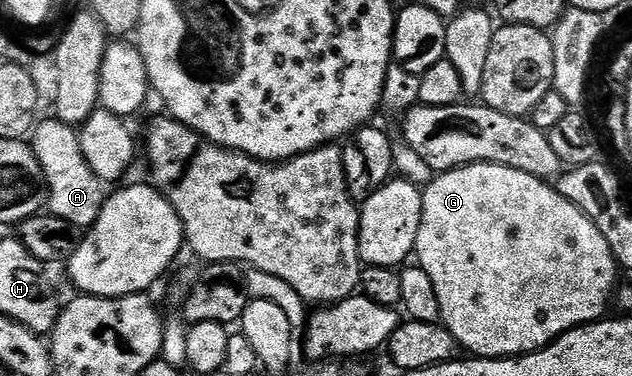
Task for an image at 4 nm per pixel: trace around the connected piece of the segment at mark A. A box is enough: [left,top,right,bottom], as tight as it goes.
[32,118,104,230]

